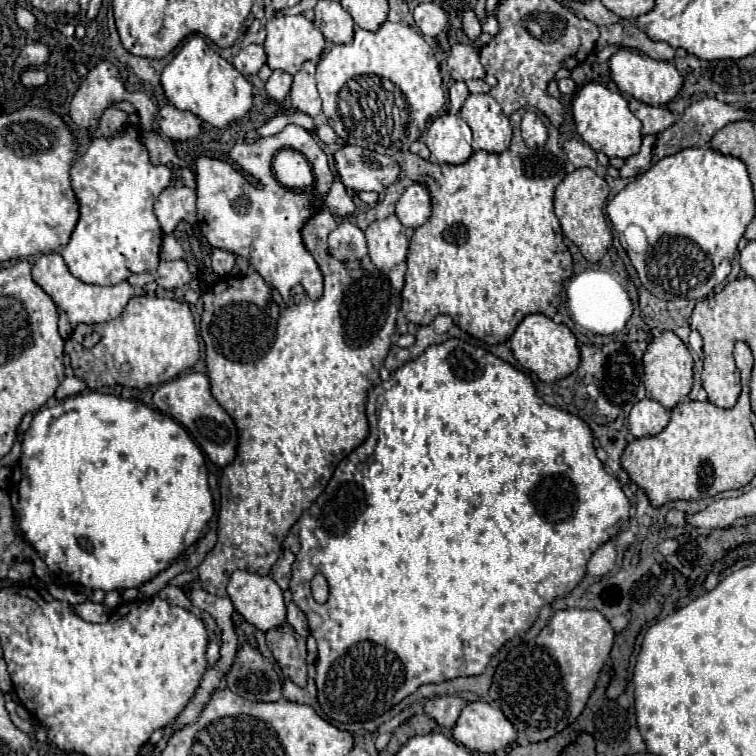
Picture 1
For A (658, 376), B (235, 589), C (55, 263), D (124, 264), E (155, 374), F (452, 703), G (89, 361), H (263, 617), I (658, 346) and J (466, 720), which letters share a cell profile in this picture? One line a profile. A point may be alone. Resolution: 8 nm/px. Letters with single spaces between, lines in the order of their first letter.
A I
B H
C
D
E G
F
J

